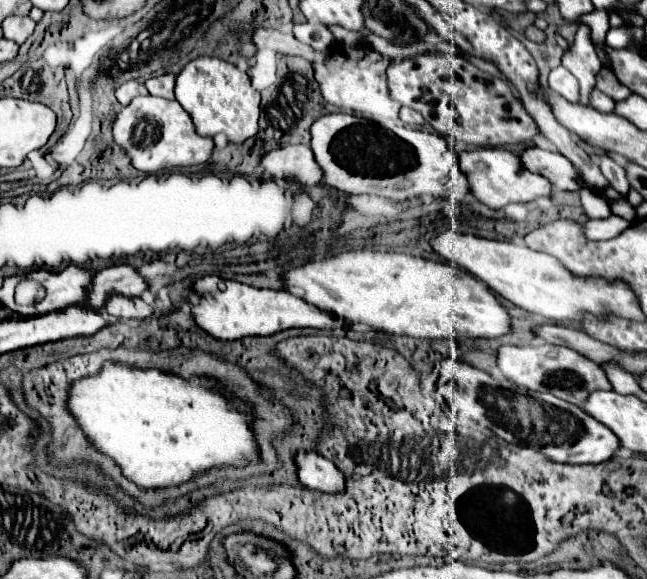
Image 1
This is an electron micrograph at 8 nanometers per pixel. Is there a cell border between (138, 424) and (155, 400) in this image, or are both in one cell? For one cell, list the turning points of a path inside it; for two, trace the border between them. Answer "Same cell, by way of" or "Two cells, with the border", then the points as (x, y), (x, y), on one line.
Same cell, by way of (138, 422)

